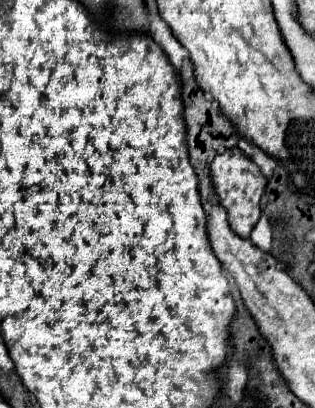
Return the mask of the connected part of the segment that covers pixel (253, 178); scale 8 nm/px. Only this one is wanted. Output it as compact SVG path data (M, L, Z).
M232 147L214 157L210 165L210 179L220 205L228 213L228 223L232 231L240 237L248 237L260 219L260 197L266 189L266 177L258 169L258 165L252 163L238 147Z

